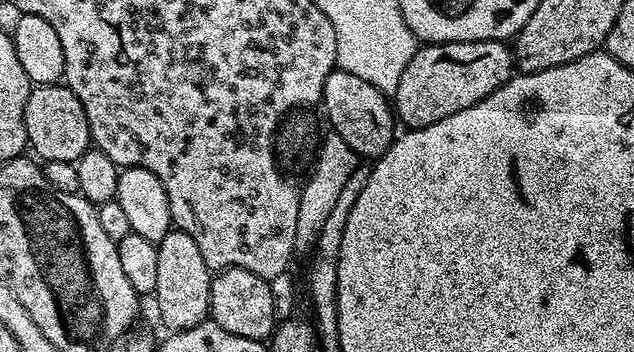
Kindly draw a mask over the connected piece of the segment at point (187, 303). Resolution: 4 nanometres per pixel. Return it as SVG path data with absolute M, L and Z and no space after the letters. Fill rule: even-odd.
M170 230L162 240L156 241L159 263L155 269L155 286L157 287L157 312L163 323L173 332L182 332L196 324L202 324L209 316L209 299L213 276L199 254L191 234Z

